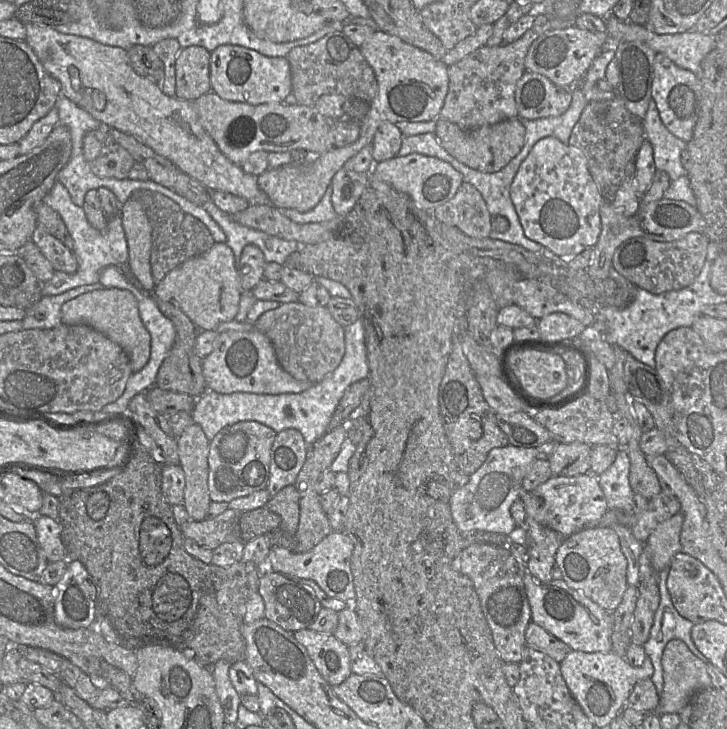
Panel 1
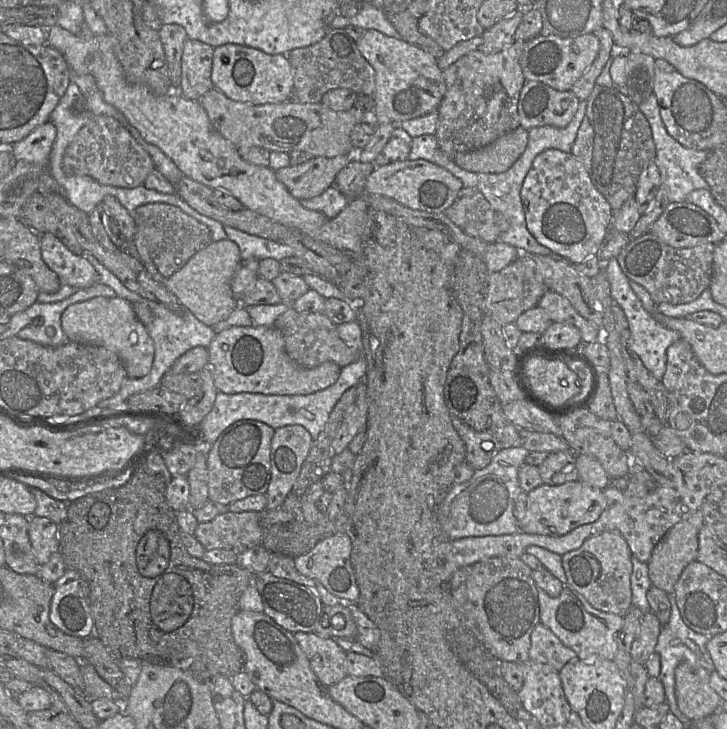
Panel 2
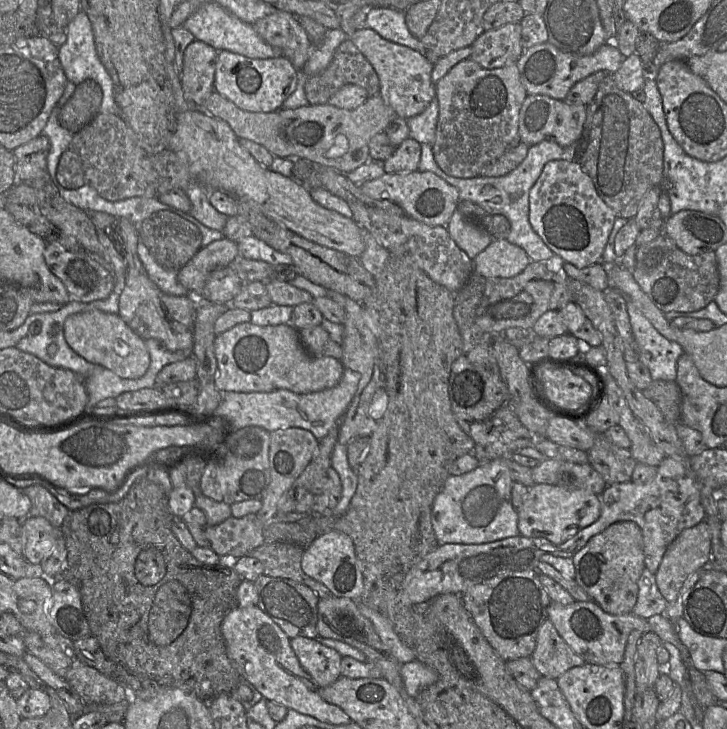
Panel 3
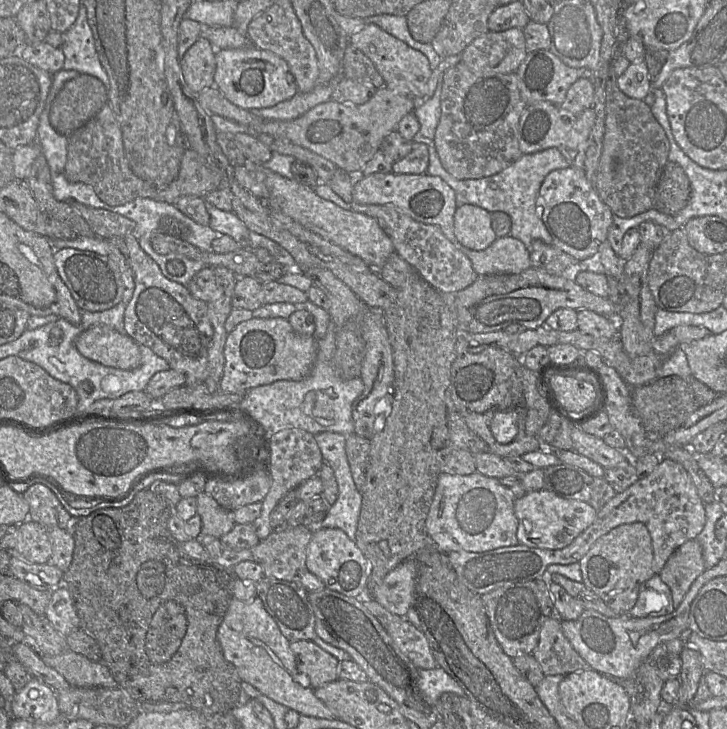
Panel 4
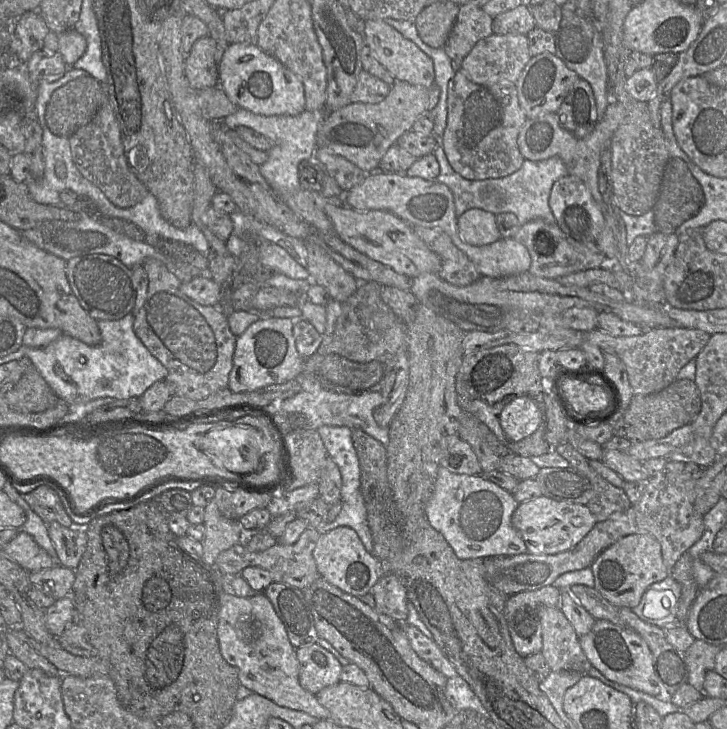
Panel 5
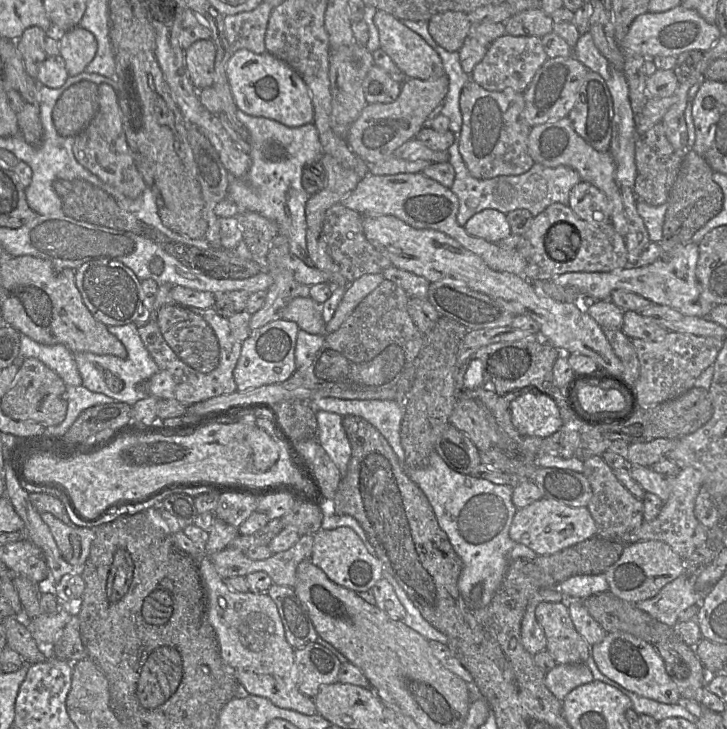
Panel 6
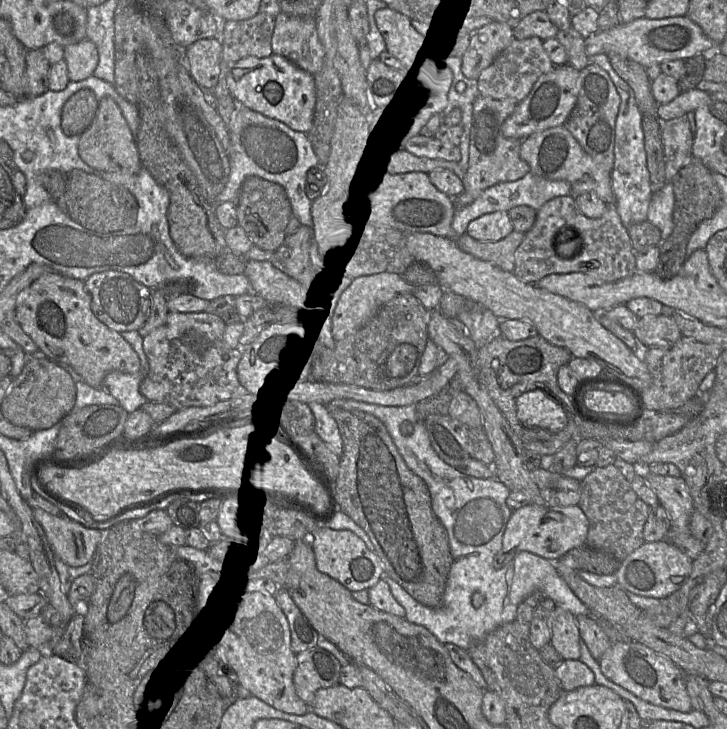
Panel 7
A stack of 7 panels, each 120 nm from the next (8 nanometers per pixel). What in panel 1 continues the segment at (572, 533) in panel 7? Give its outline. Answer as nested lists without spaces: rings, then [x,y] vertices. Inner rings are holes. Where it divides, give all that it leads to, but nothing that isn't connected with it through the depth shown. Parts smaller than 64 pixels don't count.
[[[591,472],[574,477],[553,476],[535,488],[532,493],[541,499],[536,521],[563,537],[598,525],[608,510],[607,500],[598,482],[598,476]]]

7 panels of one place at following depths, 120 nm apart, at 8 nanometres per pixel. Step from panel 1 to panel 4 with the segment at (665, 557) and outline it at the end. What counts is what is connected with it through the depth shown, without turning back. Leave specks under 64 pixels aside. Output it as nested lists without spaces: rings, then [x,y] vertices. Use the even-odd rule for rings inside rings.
[[[697,539],[685,542],[670,556],[659,576],[671,590],[674,609],[680,606],[692,583],[705,569]]]

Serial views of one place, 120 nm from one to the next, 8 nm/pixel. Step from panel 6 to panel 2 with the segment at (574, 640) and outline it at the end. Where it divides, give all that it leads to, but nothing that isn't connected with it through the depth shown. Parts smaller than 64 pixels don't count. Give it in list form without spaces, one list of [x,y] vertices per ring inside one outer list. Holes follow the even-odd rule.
[[[539,623],[531,633],[529,660],[533,663],[552,666],[560,672],[568,662],[579,658],[549,628]]]

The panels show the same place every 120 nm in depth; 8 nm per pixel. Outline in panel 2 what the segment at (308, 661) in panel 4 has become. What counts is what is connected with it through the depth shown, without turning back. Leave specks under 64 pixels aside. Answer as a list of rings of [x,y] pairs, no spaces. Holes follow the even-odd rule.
[[[296,632],[293,634],[299,646],[310,662],[318,682],[328,688],[348,674],[346,671],[346,654],[329,636],[319,636],[315,632]]]

